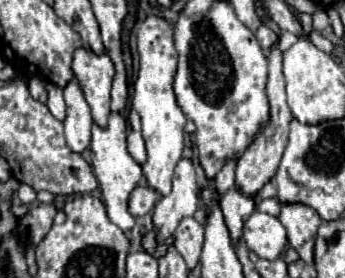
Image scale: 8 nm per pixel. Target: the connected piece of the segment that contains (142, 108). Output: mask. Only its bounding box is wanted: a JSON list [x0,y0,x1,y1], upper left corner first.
[132,16,186,196]

